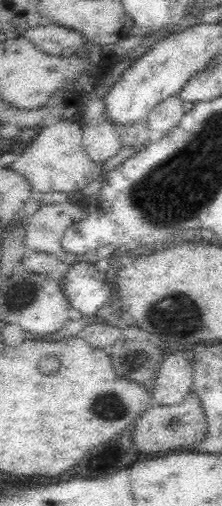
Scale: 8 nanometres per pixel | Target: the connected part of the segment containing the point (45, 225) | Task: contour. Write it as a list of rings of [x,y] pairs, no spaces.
[[[64,201],[60,204],[48,204],[42,205],[31,217],[28,218],[24,227],[26,229],[25,238],[25,252],[26,254],[32,254],[33,252],[43,252],[56,255],[62,262],[66,262],[69,265],[78,261],[88,261],[88,263],[94,263],[96,260],[104,260],[106,262],[112,261],[118,249],[114,245],[103,246],[88,251],[87,253],[77,255],[71,252],[66,252],[63,249],[61,240],[64,236],[65,230],[72,226],[75,222],[82,220],[85,216],[84,208],[86,204],[84,202],[77,202],[75,204],[70,201]]]

